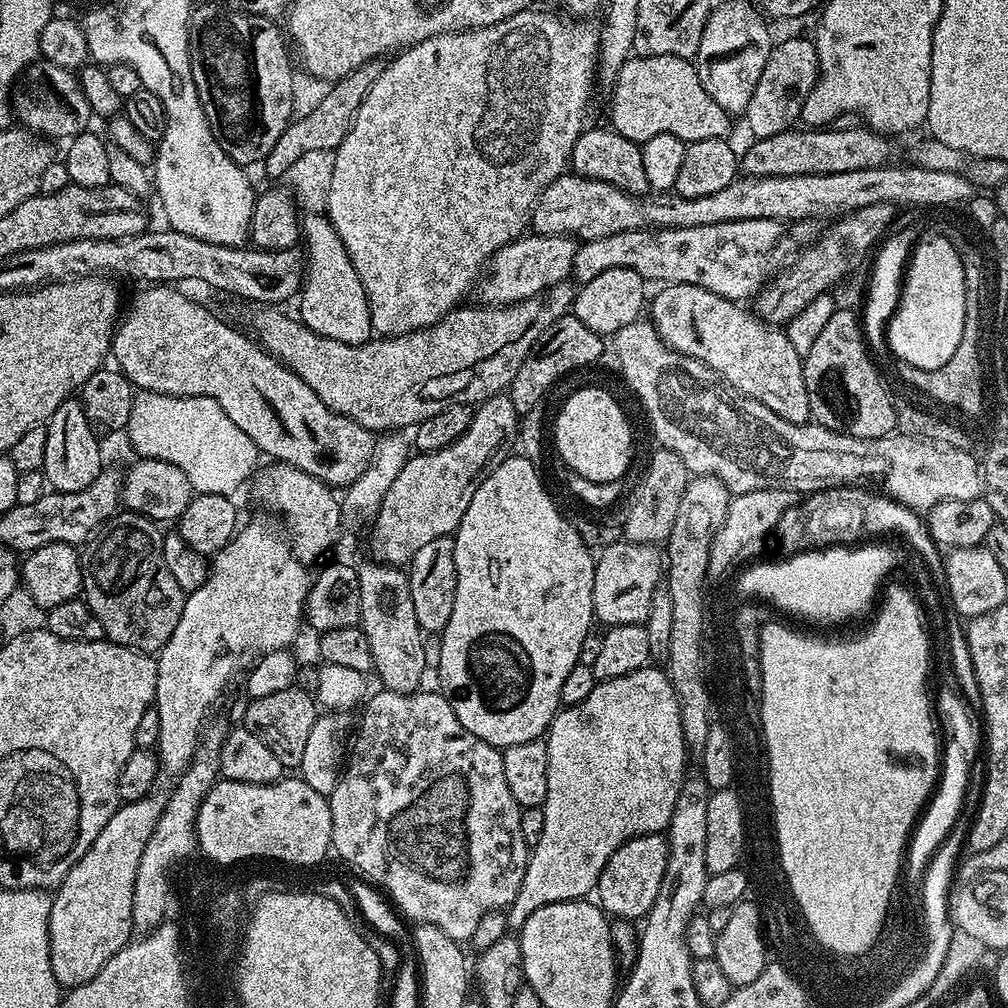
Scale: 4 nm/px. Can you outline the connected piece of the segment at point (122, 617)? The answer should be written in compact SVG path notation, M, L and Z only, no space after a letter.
M117 511L115 516L88 537L80 558L80 566L84 570L82 598L90 606L90 610L94 610L98 622L102 622L105 637L111 643L149 654L159 653L170 634L174 634L174 626L178 626L178 618L182 618L186 595L178 582L174 582L174 574L170 574L166 567L164 536L156 528L159 528L157 521L141 516L139 512Z

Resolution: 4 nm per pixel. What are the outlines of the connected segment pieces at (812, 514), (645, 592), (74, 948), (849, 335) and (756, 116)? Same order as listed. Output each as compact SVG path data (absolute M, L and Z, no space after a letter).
M827 488L805 495L793 508L786 510L782 518L778 518L774 529L782 552L789 557L819 549L856 546L873 538L884 538L880 536L888 531L897 532L914 551L920 552L916 554L932 577L943 577L945 553L930 534L925 517L876 490Z
M615 542L599 553L594 570L592 610L601 625L643 624L647 620L656 589L662 584L662 556L656 551L650 544Z
M153 790L141 800L124 802L116 809L116 813L102 826L102 834L94 838L94 842L78 858L78 862L66 873L55 889L52 909L49 914L49 952L50 966L53 967L54 978L61 989L71 990L79 984L90 982L102 966L118 950L122 950L129 940L133 939L132 903L134 902L134 878L138 870L138 862L142 862L142 850L146 850L146 842L150 834L154 834L158 818L162 814L164 804L168 801L167 791Z
M844 306L837 307L830 322L826 322L821 336L815 340L810 354L806 354L802 359L806 394L810 394L810 410L815 423L835 432L845 432L847 436L854 438L882 438L897 427L897 405L888 397L888 392L876 373L876 364L865 341L861 317L856 312L854 314Z
M792 36L781 44L779 41L773 47L766 70L762 70L762 78L758 78L758 86L754 86L754 94L750 94L750 102L742 114L742 120L748 123L749 130L753 132L752 136L760 140L791 129L800 120L800 111L804 109L806 98L819 75L820 63L811 39Z

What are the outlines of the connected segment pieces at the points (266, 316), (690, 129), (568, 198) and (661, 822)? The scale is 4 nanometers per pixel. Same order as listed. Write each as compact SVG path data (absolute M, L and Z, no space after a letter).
M565 282L513 304L484 306L488 308L457 306L447 316L442 317L437 324L432 324L428 328L401 336L373 338L367 340L365 344L347 344L346 342L326 340L324 337L314 334L314 330L310 330L299 318L292 317L291 320L283 312L285 309L275 304L252 304L249 307L249 312L245 314L244 320L248 323L247 331L255 337L260 347L271 356L276 357L280 363L286 365L291 372L298 374L302 378L302 382L306 382L306 386L310 386L310 390L314 390L314 394L318 394L318 398L322 398L322 402L326 402L326 406L330 410L358 422L358 426L366 426L374 434L387 434L393 430L415 429L416 425L422 423L426 418L438 414L436 404L434 404L434 408L430 408L430 404L414 402L414 394L418 390L416 386L422 380L426 380L430 374L432 376L444 374L444 378L446 378L446 372L470 370L482 356L488 356L494 350L498 350L500 346L504 346L506 342L512 342L514 338L518 338L524 332L524 328L530 326L530 322L534 322L534 328L542 326L543 331L554 326L554 322L558 322L558 318L571 313L577 291L575 283Z
M633 55L618 70L611 85L612 101L608 104L610 127L620 135L643 146L654 134L674 134L674 138L693 144L706 138L724 138L729 134L730 117L698 82L692 60L677 56Z
M868 168L844 173L822 173L809 176L741 175L718 194L702 198L682 198L675 191L657 192L639 198L628 195L605 181L575 174L558 177L532 207L530 228L538 236L579 237L581 241L606 238L610 234L635 228L689 228L714 226L735 220L779 220L809 222L815 216L839 218L857 212L862 206L886 202L893 206L917 204L920 208L940 208L943 204L960 206L970 201L974 187L963 172L908 168Z
M652 667L622 674L622 678L599 681L586 702L561 707L552 719L546 733L548 781L542 805L546 826L542 826L542 838L531 845L528 869L524 871L516 901L506 909L509 929L521 928L526 918L542 906L585 899L595 889L606 862L610 862L610 854L618 846L636 836L660 834L667 829L670 814L674 814L674 802L678 802L680 787L686 779L686 745L680 698L667 671L659 672Z

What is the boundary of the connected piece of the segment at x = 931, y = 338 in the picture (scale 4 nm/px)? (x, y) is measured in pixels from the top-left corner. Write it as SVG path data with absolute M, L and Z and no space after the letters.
M932 234L929 240L921 239L912 249L900 289L900 303L887 323L887 346L897 361L904 361L922 370L938 370L950 362L950 356L962 339L963 320L966 314L966 286L959 251L946 237Z

